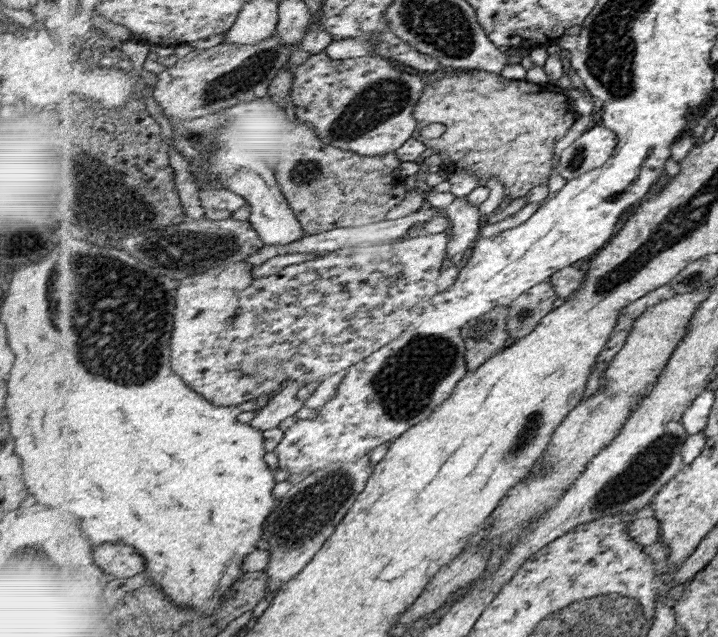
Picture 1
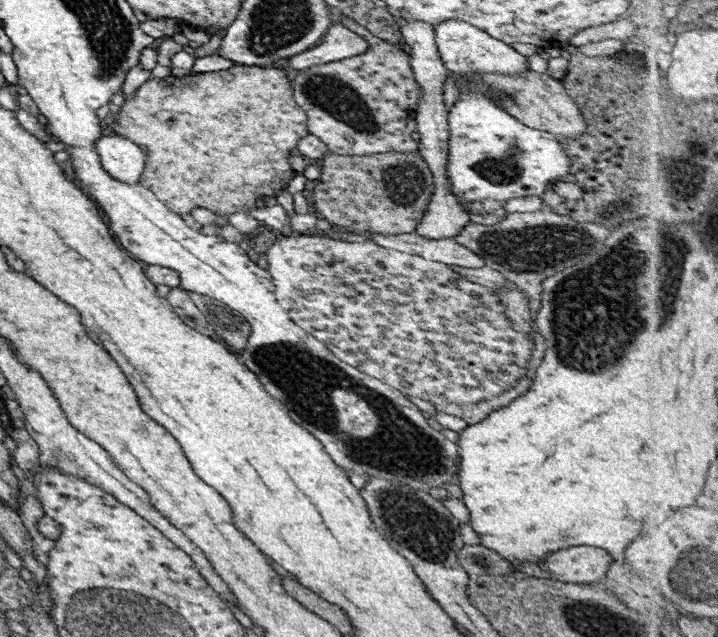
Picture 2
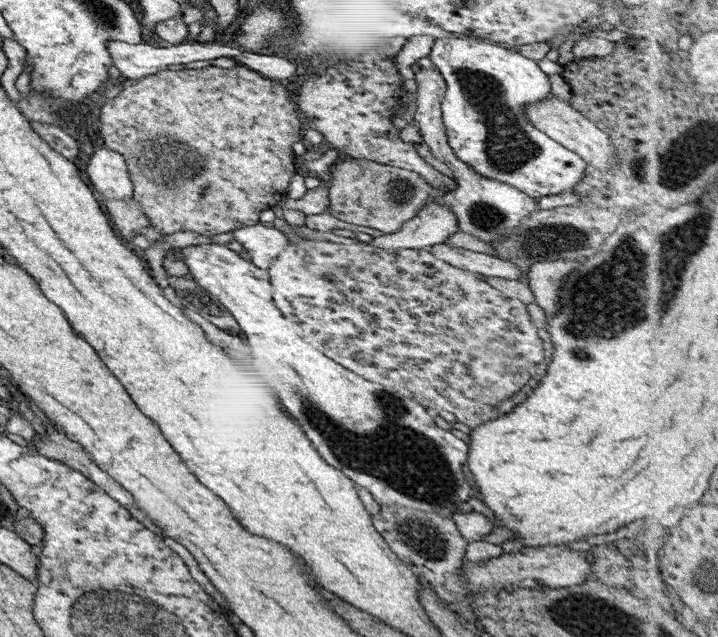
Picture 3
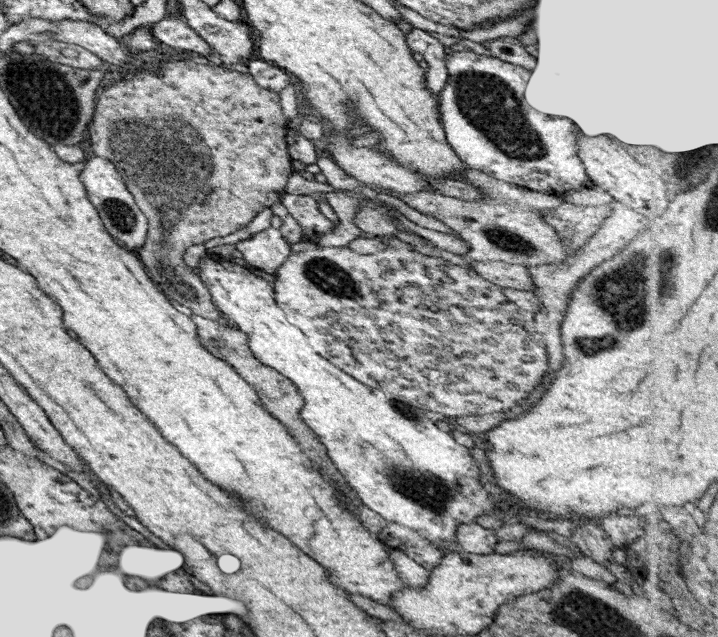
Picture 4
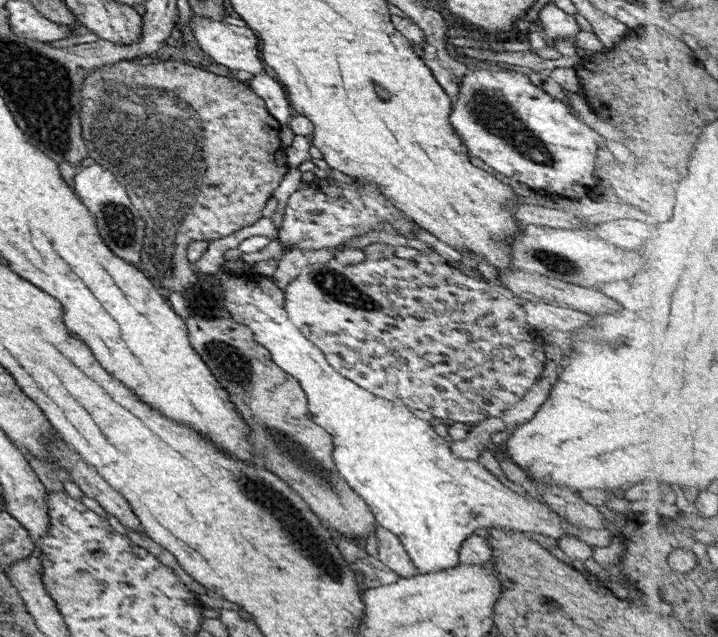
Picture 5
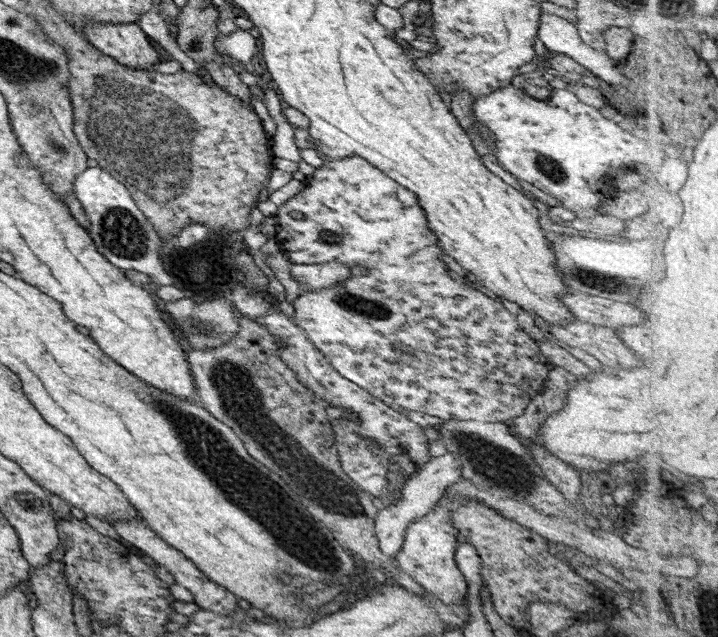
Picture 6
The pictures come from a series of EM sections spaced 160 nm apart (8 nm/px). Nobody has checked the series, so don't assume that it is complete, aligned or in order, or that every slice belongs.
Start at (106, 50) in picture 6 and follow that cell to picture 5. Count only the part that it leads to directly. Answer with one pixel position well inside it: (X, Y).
(119, 24)

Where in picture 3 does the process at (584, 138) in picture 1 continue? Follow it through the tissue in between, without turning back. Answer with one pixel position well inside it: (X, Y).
(106, 172)

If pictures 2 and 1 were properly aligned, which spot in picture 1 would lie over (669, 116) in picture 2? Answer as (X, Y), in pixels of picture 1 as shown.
(48, 116)

